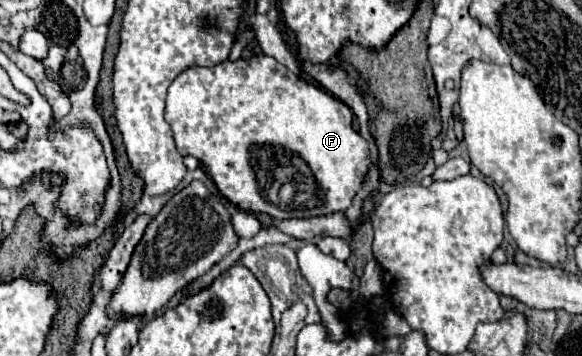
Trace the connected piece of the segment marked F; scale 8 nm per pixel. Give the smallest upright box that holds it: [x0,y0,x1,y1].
[166,54,370,220]

